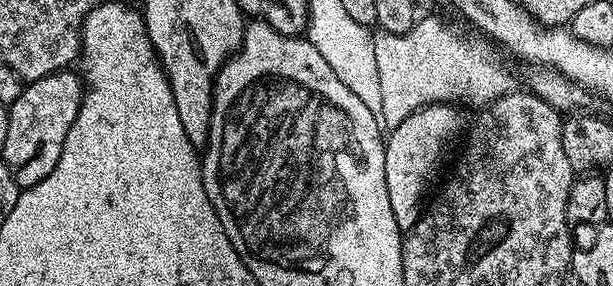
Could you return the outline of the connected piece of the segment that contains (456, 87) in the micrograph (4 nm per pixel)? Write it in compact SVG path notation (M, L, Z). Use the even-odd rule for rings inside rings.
M438 17L415 20L413 27L406 33L375 32L374 42L376 68L380 74L380 103L384 110L380 121L387 130L400 127L408 115L429 105L448 105L463 101L466 105L485 107L515 88L513 75L488 50L477 49L468 38L461 37L456 30L450 29L448 22L441 21Z

